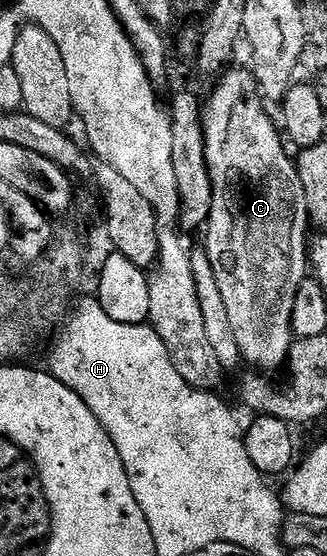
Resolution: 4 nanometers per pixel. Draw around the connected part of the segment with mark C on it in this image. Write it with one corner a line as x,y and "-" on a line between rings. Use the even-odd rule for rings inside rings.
228,69
214,83
215,91
203,102
203,131
205,132
205,164
209,170
209,180
213,190
213,208
211,215
207,217
205,233
207,233
207,243
205,249
208,254
209,262
213,266
213,273
217,278
218,291
221,292
222,299
225,300
225,309
229,315
229,325
233,328
233,337
237,340
239,357
248,367
254,368
259,372
267,370
283,370
287,364
287,357
291,351
293,335
291,332
291,321
293,320
293,304
301,284
309,277
309,219
307,216
307,201
305,200
305,188
299,179
299,171
296,163
287,155
288,147
285,145
285,138
277,129
277,122
270,118
263,111
265,107
264,99
259,93
259,86
255,82
255,75
250,69
243,70

